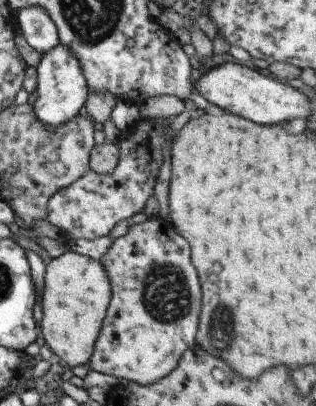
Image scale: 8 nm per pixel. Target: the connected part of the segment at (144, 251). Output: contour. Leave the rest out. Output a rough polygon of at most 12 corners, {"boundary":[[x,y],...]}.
{"boundary":[[148,217],[100,261],[89,369],[141,386],[194,343],[188,243]]}

